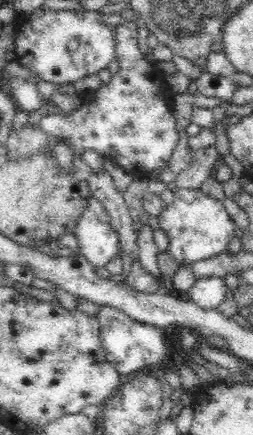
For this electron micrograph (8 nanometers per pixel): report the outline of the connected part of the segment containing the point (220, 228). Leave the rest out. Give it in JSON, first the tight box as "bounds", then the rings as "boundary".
{"bounds":[158,188,235,264],"boundary":[[[177,188],[173,201],[158,215],[159,227],[168,234],[169,245],[166,252],[179,264],[194,263],[201,259],[218,255],[227,249],[235,236],[235,224],[228,216],[226,208],[219,199],[204,195],[199,189]]]}

